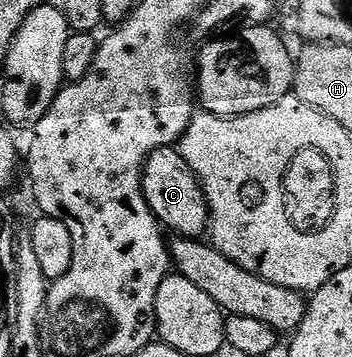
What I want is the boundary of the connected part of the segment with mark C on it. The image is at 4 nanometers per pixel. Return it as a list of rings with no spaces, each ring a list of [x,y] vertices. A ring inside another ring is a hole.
[[[176,146],[155,149],[155,153],[151,153],[147,157],[147,161],[141,169],[141,188],[151,213],[166,232],[172,233],[174,231],[172,234],[182,239],[201,239],[208,232],[209,206],[207,205],[207,197],[203,193],[201,182],[191,169],[191,165],[187,165],[187,161],[183,161],[181,152]]]

